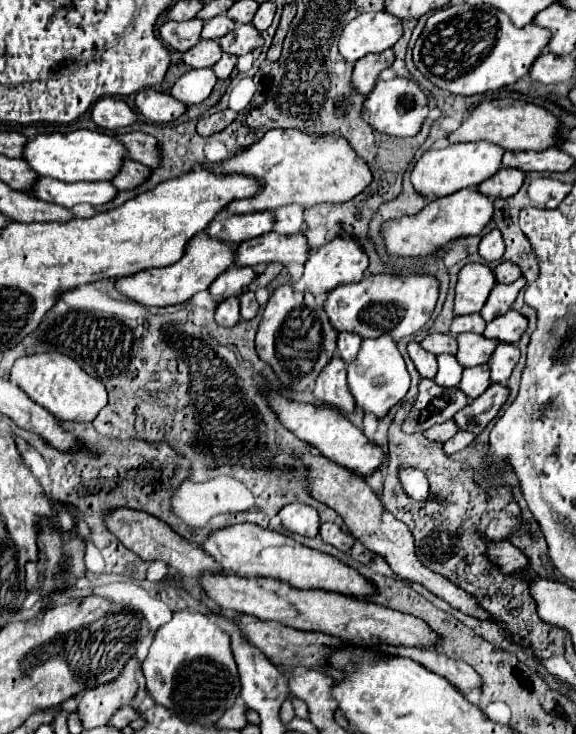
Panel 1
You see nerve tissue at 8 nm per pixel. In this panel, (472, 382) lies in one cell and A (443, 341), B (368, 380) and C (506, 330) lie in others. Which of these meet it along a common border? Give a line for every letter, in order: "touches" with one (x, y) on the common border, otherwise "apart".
A: apart
B: apart
C: apart

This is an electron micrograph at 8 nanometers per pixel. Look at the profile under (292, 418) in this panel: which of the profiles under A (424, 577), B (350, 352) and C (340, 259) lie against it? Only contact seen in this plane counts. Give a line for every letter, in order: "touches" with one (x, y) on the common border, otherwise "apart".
A: touches (341, 466)
B: apart
C: apart

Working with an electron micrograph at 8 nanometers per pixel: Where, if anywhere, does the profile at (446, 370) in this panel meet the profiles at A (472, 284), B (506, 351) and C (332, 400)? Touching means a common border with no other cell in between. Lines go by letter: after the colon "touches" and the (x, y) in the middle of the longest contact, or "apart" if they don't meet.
A: apart
B: apart
C: apart

